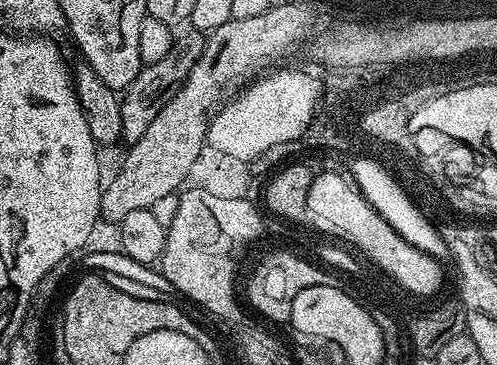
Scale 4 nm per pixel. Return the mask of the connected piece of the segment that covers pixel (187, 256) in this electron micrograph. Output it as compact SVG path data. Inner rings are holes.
M194 187L186 188L177 197L175 219L171 219L165 230L159 270L178 294L181 292L187 300L202 305L217 317L233 321L237 317L237 297L233 294L233 284L237 281L236 255L244 251L245 245L256 242L253 233L259 235L259 211L256 204L249 209L252 200L248 205L241 205L241 198L217 199L218 196Z

